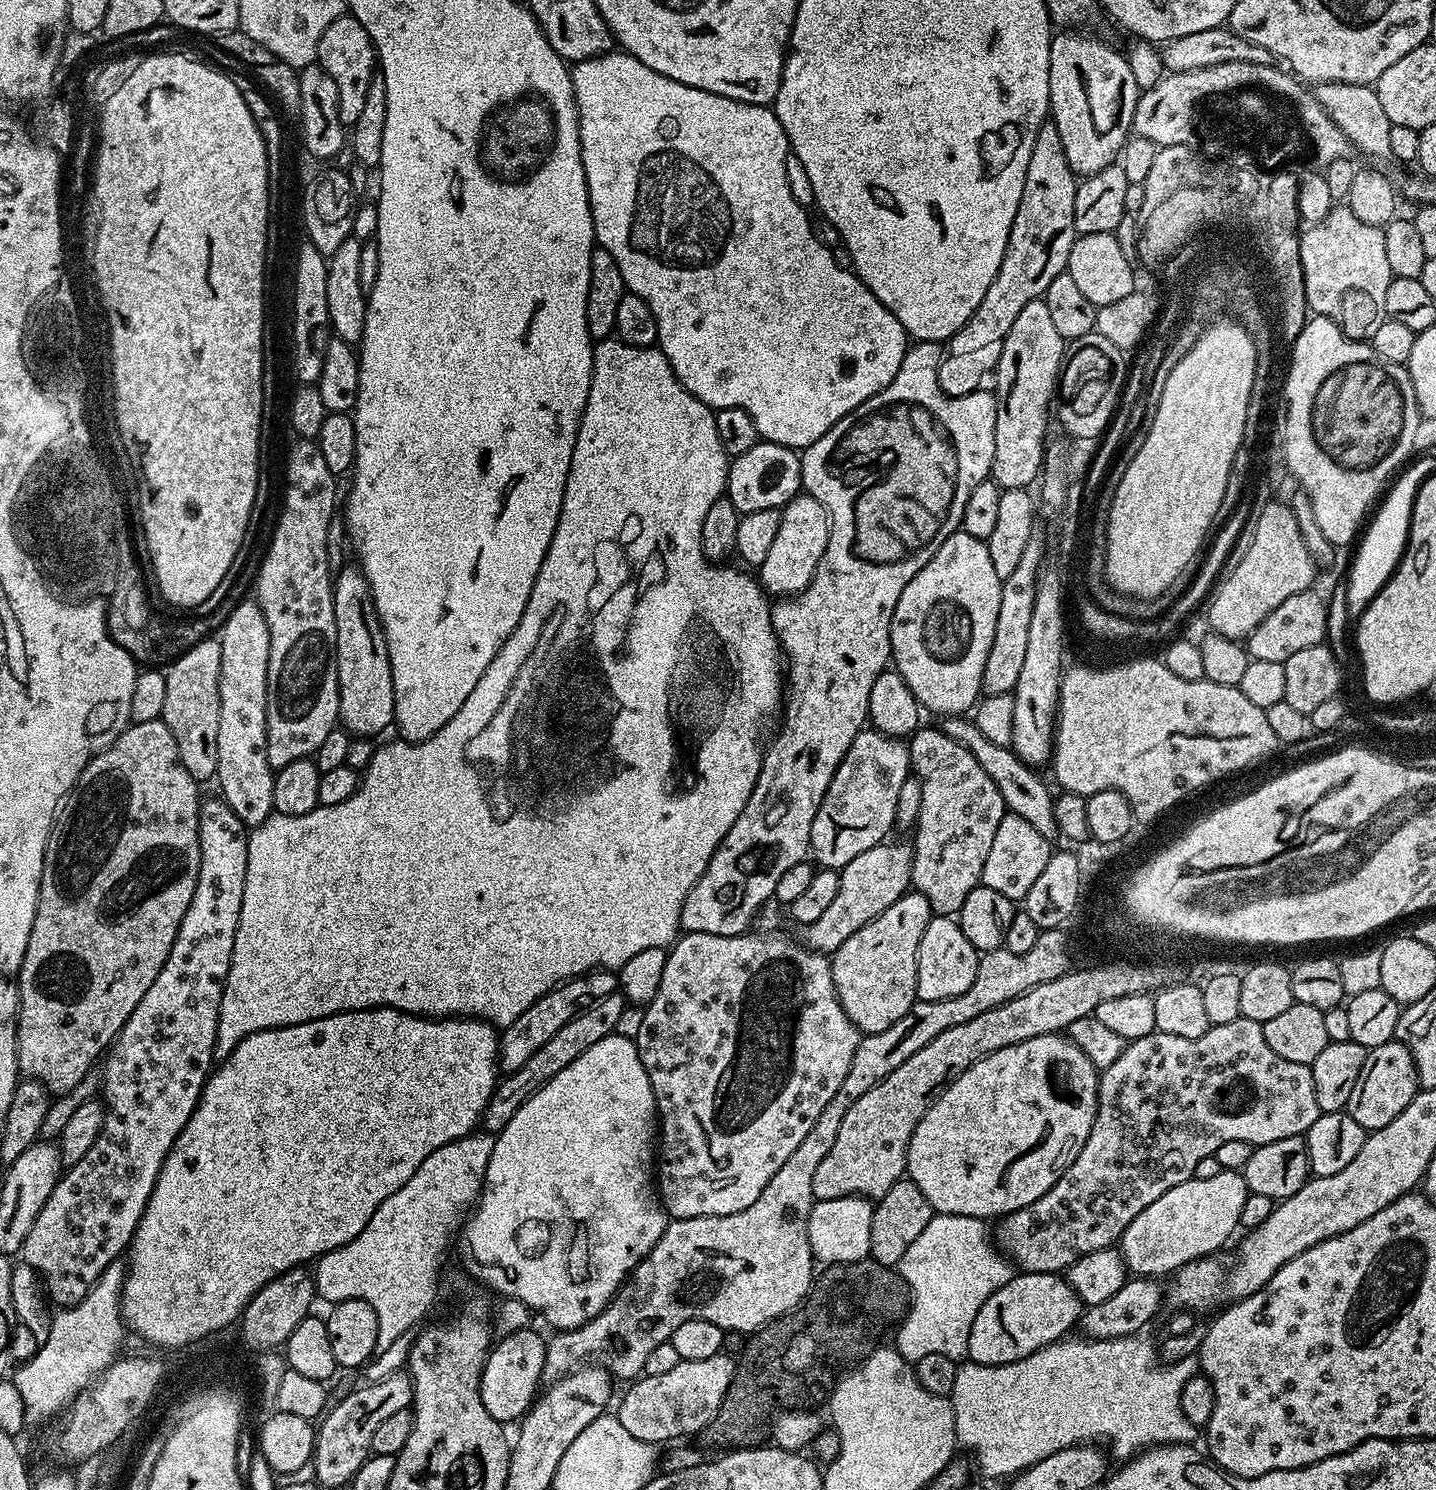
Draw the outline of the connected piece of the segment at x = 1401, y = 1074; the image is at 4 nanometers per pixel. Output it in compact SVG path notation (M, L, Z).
M1394 1038L1382 1046L1368 1049L1366 1063L1358 1073L1358 1082L1354 1082L1346 1111L1350 1118L1354 1118L1354 1122L1358 1122L1358 1126L1368 1132L1377 1132L1382 1126L1394 1122L1394 1118L1398 1118L1398 1114L1410 1106L1417 1091L1414 1058L1410 1050Z

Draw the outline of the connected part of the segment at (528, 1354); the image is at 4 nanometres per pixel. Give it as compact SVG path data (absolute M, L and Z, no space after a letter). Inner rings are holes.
M526 1327L501 1335L489 1351L484 1373L480 1376L480 1397L482 1406L486 1406L486 1414L490 1414L490 1418L501 1422L519 1421L538 1395L544 1375L546 1340L543 1335L540 1337L532 1331L531 1327Z

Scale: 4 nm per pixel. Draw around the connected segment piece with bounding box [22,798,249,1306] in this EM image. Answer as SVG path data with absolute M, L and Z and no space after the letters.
M223 798L216 800L205 799L200 806L198 814L198 842L200 843L200 865L198 866L198 886L194 886L194 898L190 898L190 906L186 906L186 918L182 918L182 926L178 926L178 934L174 938L174 946L170 946L170 954L158 974L154 978L154 986L146 990L142 1002L130 1014L130 1018L122 1026L122 1030L112 1042L111 1048L106 1053L106 1059L102 1067L102 1103L106 1109L104 1114L104 1125L100 1131L100 1137L86 1150L86 1158L78 1162L73 1168L67 1169L61 1175L60 1180L54 1186L50 1198L46 1198L46 1206L34 1218L34 1226L30 1234L26 1234L26 1242L22 1249L23 1263L30 1265L37 1272L43 1281L47 1291L47 1298L56 1306L71 1306L82 1302L86 1294L96 1285L96 1279L106 1271L111 1264L117 1263L125 1253L128 1245L132 1243L132 1236L136 1232L138 1222L148 1205L150 1194L154 1190L154 1182L162 1170L162 1162L168 1157L168 1151L174 1146L178 1134L186 1126L191 1118L196 1103L200 1100L200 1091L208 1081L210 1073L214 1068L214 1057L216 1054L216 1035L218 1034L218 1022L220 1021L220 1003L224 993L224 983L230 970L230 962L234 954L234 938L238 930L238 918L242 914L242 890L246 890L246 866L248 865L248 834L249 829L244 827L238 814L230 810L230 806Z

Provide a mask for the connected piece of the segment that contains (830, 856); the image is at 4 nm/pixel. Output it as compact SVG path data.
M865 730L856 735L850 750L846 750L834 778L830 778L830 786L826 790L826 798L822 798L822 806L818 806L818 814L814 814L814 826L810 830L810 852L813 857L816 855L815 863L821 869L845 868L847 864L854 862L854 858L858 858L858 854L870 850L870 846L878 846L889 839L888 831L893 831L896 823L898 794L902 782L906 782L909 774L908 746L903 739L875 730Z

